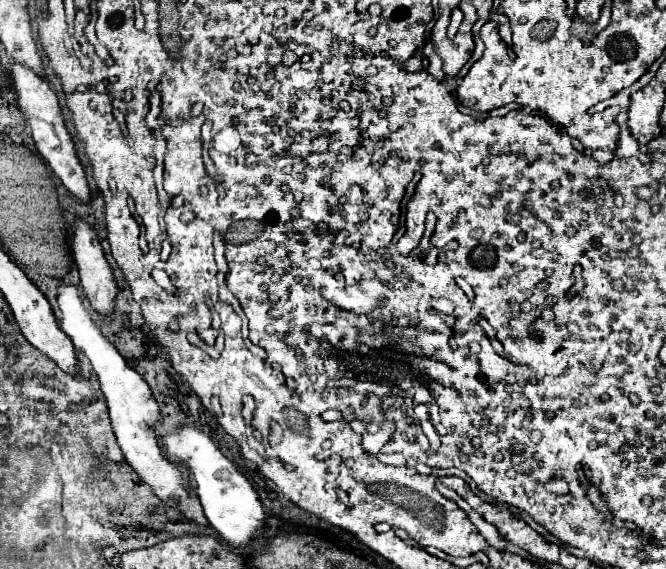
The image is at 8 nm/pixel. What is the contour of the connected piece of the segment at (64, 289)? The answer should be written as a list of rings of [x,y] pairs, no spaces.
[[[60,284],[58,286],[58,306],[60,306],[60,312],[62,312],[60,328],[72,340],[72,344],[84,352],[84,356],[92,364],[92,370],[98,376],[100,390],[102,390],[102,394],[106,398],[106,404],[108,404],[112,430],[114,430],[114,436],[118,440],[118,446],[120,446],[126,462],[138,472],[138,476],[154,490],[154,494],[158,498],[176,506],[180,512],[184,512],[184,516],[188,520],[194,520],[198,524],[208,524],[204,520],[198,498],[190,496],[186,492],[188,474],[186,474],[184,466],[176,466],[160,454],[160,448],[156,444],[156,432],[150,430],[160,420],[160,410],[158,410],[156,400],[152,398],[152,392],[150,392],[146,380],[134,368],[128,366],[128,362],[120,356],[116,346],[110,344],[108,338],[102,334],[102,330],[94,324],[88,310],[84,308],[82,292],[80,292],[78,286]]]

